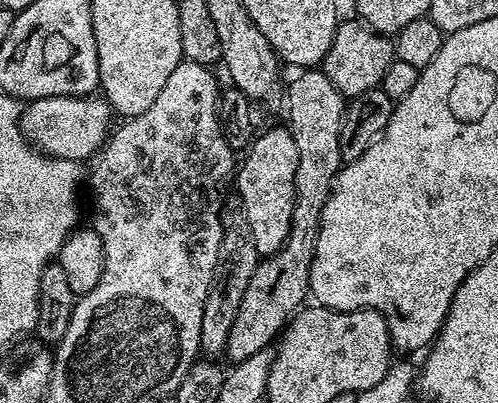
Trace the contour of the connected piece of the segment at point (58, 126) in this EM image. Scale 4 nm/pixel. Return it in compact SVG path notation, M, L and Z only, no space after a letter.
M45 96L26 103L21 112L21 125L28 143L48 158L64 158L83 164L86 158L94 159L102 150L113 130L111 118L111 105L102 96Z

